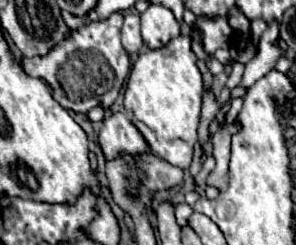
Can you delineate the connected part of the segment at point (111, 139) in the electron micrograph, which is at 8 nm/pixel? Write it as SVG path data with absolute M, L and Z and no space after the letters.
M113 112L103 120L99 142L105 158L109 160L115 158L119 152L141 154L149 150L145 138L139 134L139 130L131 124L131 120L123 112Z

